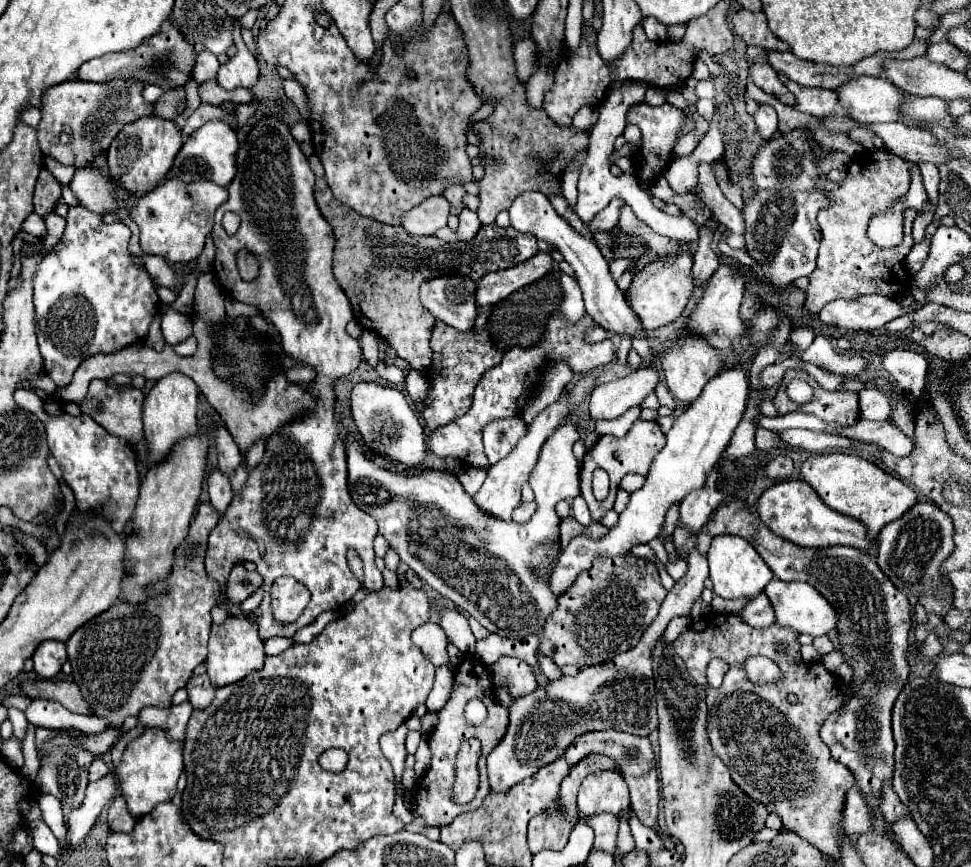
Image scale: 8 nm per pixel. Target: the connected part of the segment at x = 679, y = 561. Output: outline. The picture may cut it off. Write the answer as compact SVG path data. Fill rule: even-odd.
M672 554L670 562L666 564L666 570L674 580L680 580L684 576L684 572L686 572L686 566L688 566L686 558L678 558L678 554Z

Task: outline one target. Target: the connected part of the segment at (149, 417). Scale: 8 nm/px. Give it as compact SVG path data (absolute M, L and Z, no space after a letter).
M174 372L166 378L156 380L156 384L148 390L142 404L142 420L144 420L144 438L148 444L148 458L146 466L152 466L166 458L168 450L184 436L194 434L198 428L198 386L192 378L186 378L186 374Z

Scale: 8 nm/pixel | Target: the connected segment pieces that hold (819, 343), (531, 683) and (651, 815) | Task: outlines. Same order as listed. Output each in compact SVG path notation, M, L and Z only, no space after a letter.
M818 334L812 342L812 348L808 348L802 356L804 362L812 362L820 368L826 368L828 372L842 374L842 376L858 376L862 370L868 368L868 360L858 352L838 352L832 348L832 342Z
M502 656L498 662L494 662L492 674L494 674L496 686L508 684L512 698L528 694L536 688L536 678L534 678L530 666L512 656Z
M618 730L590 732L590 734L584 734L584 736L576 738L572 742L572 746L566 750L564 758L570 766L574 766L590 754L604 754L604 756L608 756L616 762L618 772L624 776L624 780L630 788L630 800L632 800L630 808L632 808L632 812L638 816L638 820L644 826L654 828L656 818L658 818L658 800L660 800L658 788L660 786L658 786L658 774L656 774L656 758L654 758L654 752L652 752L652 746L650 746L648 738L638 738L634 734L626 734L626 732L618 732Z

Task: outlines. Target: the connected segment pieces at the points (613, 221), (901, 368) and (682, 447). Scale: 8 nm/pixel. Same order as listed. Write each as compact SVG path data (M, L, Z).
M620 198L612 200L608 206L598 214L598 218L594 218L594 222L584 222L586 230L590 230L592 234L596 234L596 232L608 232L608 230L616 228L616 224L618 224L618 214L620 214L620 209L624 204L624 200Z
M897 348L888 352L883 357L882 363L902 390L902 394L910 402L916 402L926 386L928 362L923 358L923 354Z
M724 368L718 376L714 376L702 390L700 398L694 400L684 412L678 414L674 426L666 434L668 442L662 448L662 452L654 458L650 472L646 476L646 482L640 490L632 492L630 502L626 510L620 514L618 524L610 530L610 534L598 542L576 536L570 540L566 548L560 550L560 556L556 560L554 574L550 578L552 590L556 594L564 594L576 580L576 576L582 570L588 570L594 556L618 556L626 554L634 544L646 544L652 538L660 534L660 528L664 524L664 514L670 504L680 502L688 492L700 488L708 476L708 472L718 462L720 454L730 442L730 436L738 422L742 420L742 414L746 410L746 398L748 398L748 378L746 368Z

